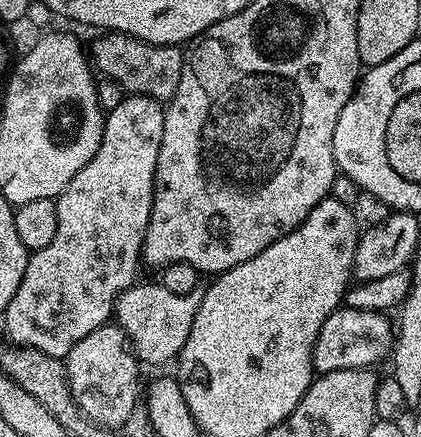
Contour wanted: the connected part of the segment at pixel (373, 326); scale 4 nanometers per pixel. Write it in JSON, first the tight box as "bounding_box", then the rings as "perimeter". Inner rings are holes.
{"bounding_box":[313,307,395,374],"perimeter":[[[338,307],[319,327],[319,335],[315,339],[313,348],[313,368],[318,374],[330,373],[331,371],[343,371],[344,369],[373,369],[381,360],[390,356],[395,340],[395,325],[392,320],[388,321],[385,313],[375,311],[359,311],[348,307]]]}

